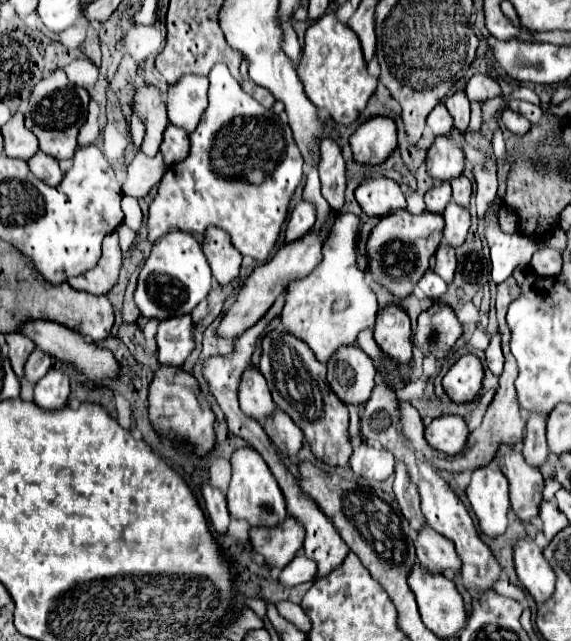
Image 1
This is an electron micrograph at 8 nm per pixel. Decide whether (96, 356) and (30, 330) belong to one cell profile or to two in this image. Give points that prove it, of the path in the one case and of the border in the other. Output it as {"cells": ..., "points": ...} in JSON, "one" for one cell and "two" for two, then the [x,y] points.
{"cells":"one","points":[[63,344]]}

